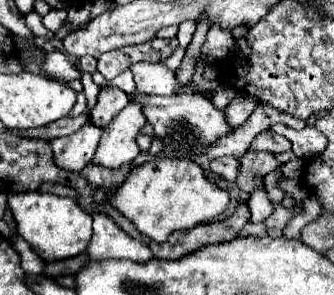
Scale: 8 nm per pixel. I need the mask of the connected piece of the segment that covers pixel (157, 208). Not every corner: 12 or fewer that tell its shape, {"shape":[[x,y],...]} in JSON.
{"shape":[[187,159],[135,167],[109,203],[165,243],[229,193]]}

